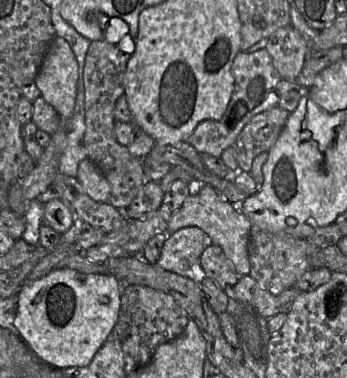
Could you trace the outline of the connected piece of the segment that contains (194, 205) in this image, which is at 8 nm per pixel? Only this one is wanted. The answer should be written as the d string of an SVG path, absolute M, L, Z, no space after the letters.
M204 184L196 195L189 194L181 208L172 214L168 221L167 234L185 227L198 227L211 239L212 244L219 246L234 266L239 276L250 274L248 254L249 233L252 223L233 203L223 198L222 193L209 184Z

